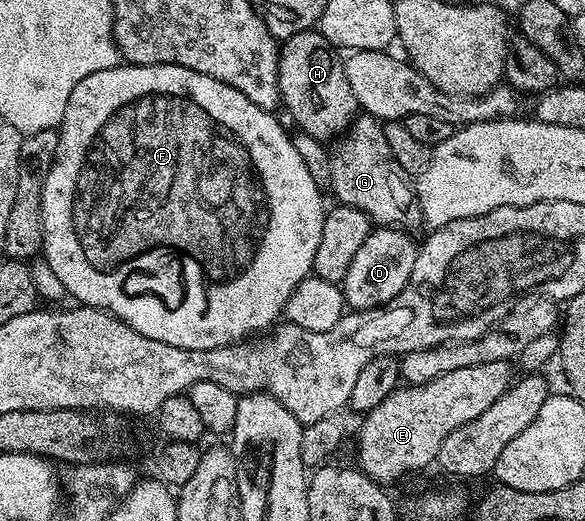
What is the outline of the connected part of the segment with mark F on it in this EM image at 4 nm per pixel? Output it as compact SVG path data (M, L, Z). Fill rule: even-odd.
M169 63L146 65L145 67L121 65L114 69L102 69L98 73L90 73L90 77L78 81L74 93L70 93L70 101L66 105L64 119L58 128L60 140L58 141L56 161L52 164L50 173L46 177L46 185L42 189L42 229L44 230L42 257L50 265L50 269L54 269L55 275L62 280L62 285L66 285L69 296L77 304L85 307L97 307L99 311L109 311L114 318L121 319L126 325L130 325L130 329L142 333L142 337L150 337L154 341L166 341L166 345L178 345L178 349L218 349L247 340L252 337L255 331L265 330L264 332L267 332L283 316L284 306L290 293L294 293L296 286L312 270L314 253L318 253L318 241L322 241L322 225L326 210L326 202L324 203L323 197L320 196L323 195L322 188L314 181L314 177L310 177L310 172L306 170L306 161L302 161L298 149L294 149L292 135L289 132L284 132L283 125L275 119L276 117L273 112L263 111L261 107L254 105L254 101L250 101L250 97L246 97L246 93L238 93L238 89L234 89L214 77L206 77L194 69L186 69Z

